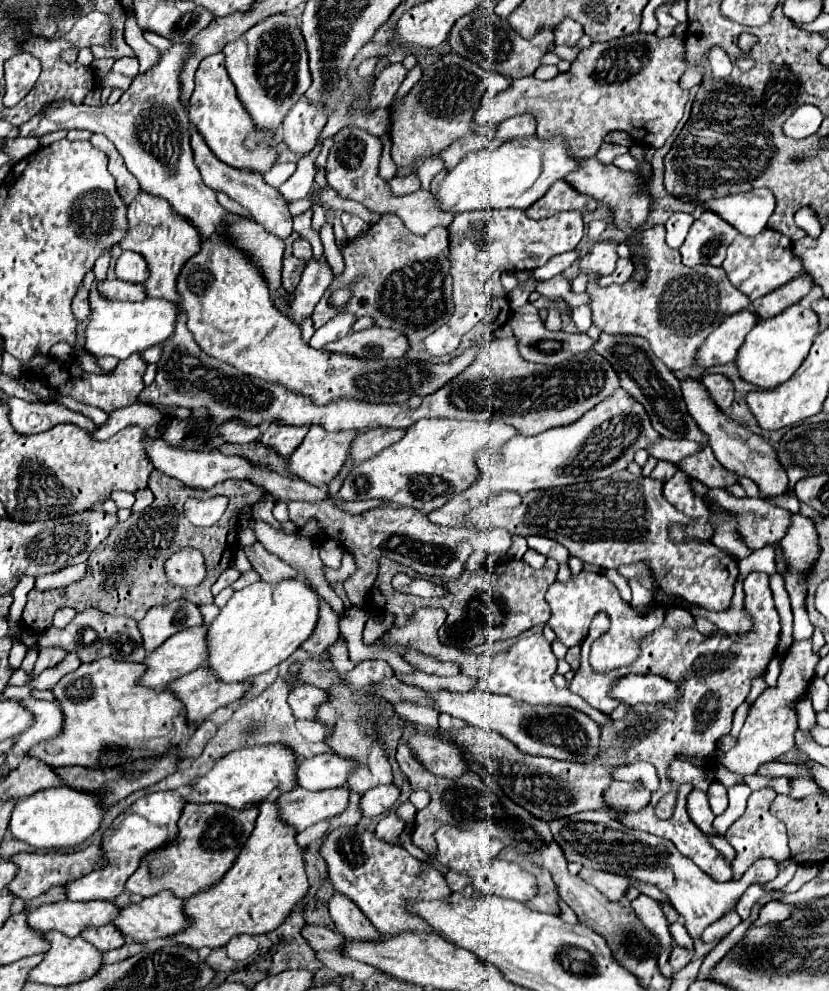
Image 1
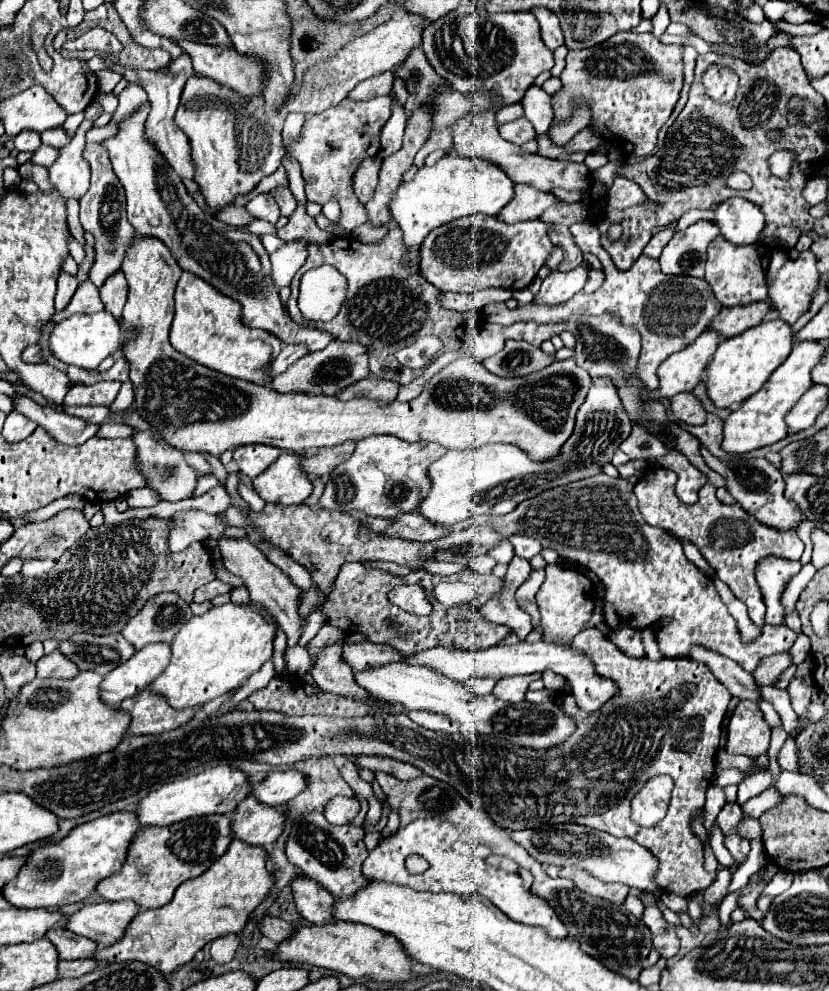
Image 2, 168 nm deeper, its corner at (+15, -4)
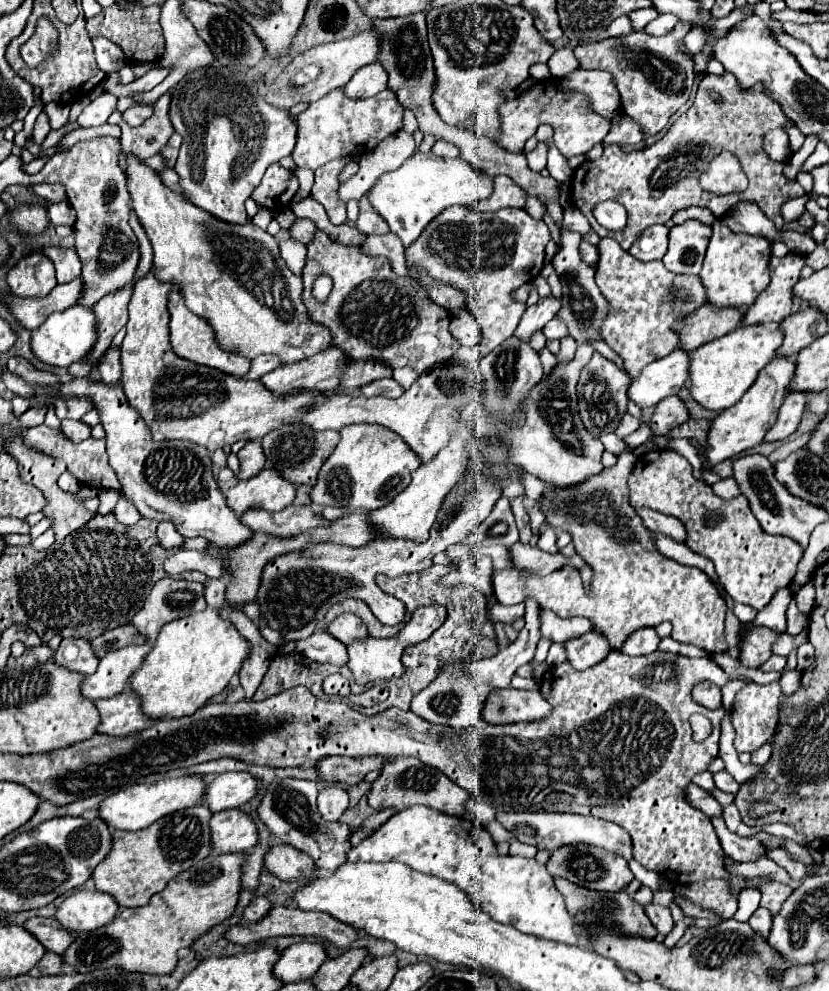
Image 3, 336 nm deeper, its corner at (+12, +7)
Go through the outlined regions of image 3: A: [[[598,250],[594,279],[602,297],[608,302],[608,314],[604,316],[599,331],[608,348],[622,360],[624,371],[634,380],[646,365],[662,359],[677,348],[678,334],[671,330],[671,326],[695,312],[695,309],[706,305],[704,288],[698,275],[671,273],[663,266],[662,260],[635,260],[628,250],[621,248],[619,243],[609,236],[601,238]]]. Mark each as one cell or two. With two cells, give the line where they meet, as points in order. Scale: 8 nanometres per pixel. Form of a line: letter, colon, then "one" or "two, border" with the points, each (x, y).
A: one

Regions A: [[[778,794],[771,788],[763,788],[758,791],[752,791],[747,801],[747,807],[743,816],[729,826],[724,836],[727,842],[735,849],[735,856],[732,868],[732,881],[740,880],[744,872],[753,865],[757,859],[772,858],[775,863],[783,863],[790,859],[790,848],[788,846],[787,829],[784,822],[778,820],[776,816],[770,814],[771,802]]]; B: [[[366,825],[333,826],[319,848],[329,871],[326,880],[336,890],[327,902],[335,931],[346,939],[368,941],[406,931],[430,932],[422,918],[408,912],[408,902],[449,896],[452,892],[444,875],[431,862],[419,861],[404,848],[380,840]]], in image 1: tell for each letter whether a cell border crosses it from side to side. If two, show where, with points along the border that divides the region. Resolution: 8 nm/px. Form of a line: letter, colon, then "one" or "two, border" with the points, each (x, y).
A: one
B: two, border (336, 891), (346, 895), (382, 934)

